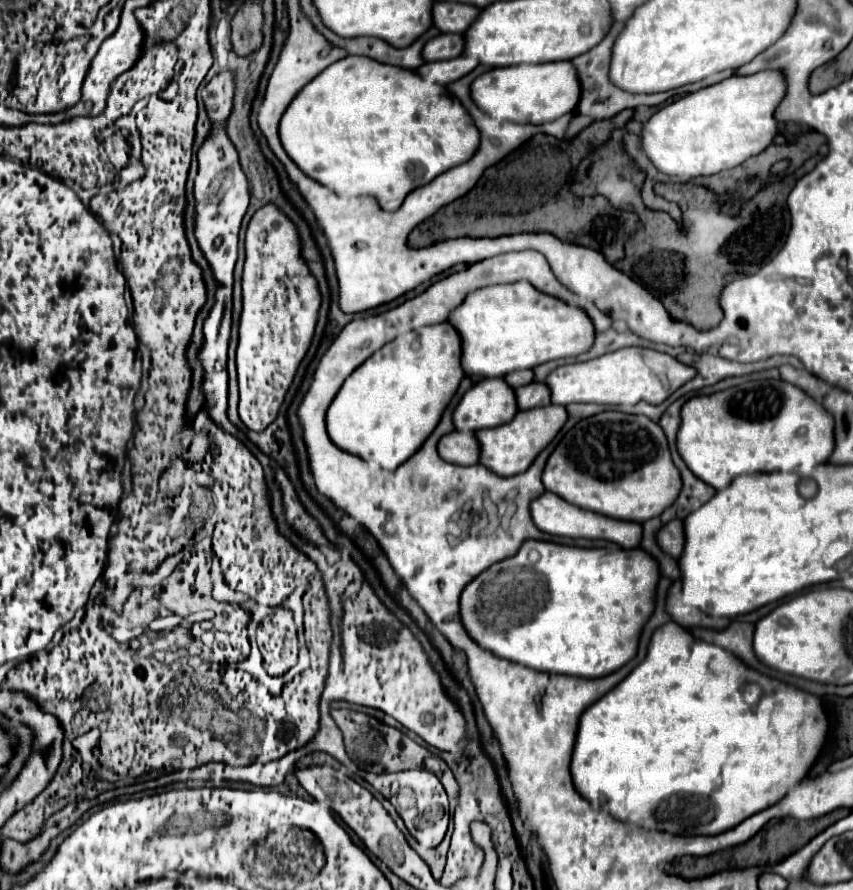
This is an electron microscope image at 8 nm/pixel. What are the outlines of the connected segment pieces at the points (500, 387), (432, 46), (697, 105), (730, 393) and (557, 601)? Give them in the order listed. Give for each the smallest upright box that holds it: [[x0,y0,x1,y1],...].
[[453,380,517,430],[423,34,465,60],[641,70,785,176],[679,380,833,490],[461,540,659,678]]

